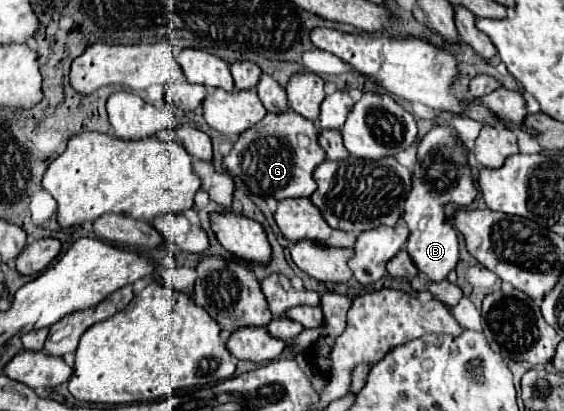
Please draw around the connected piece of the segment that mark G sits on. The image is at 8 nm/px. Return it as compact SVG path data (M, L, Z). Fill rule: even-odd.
M293 110L283 114L267 114L261 122L247 128L233 144L229 156L223 158L223 168L239 176L251 194L261 200L275 198L309 198L315 192L313 170L325 160L323 150L317 146L317 128Z

